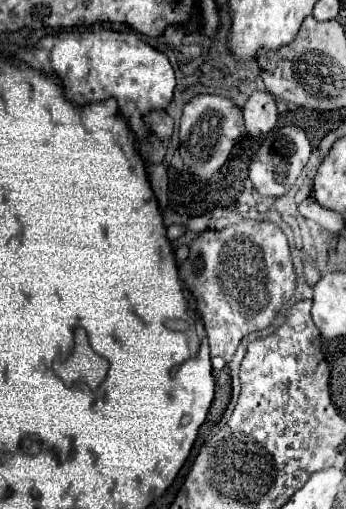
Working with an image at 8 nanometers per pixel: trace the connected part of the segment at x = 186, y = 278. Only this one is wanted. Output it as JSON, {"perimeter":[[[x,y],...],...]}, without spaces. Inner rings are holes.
{"perimeter":[[[241,219],[237,225],[229,225],[221,231],[215,231],[215,229],[203,231],[189,245],[189,249],[191,249],[189,257],[179,265],[179,277],[197,301],[197,311],[209,335],[211,357],[219,355],[225,361],[231,361],[241,339],[247,337],[249,333],[267,329],[273,317],[293,297],[297,289],[297,275],[295,275],[295,267],[291,261],[289,241],[277,223]]]}

